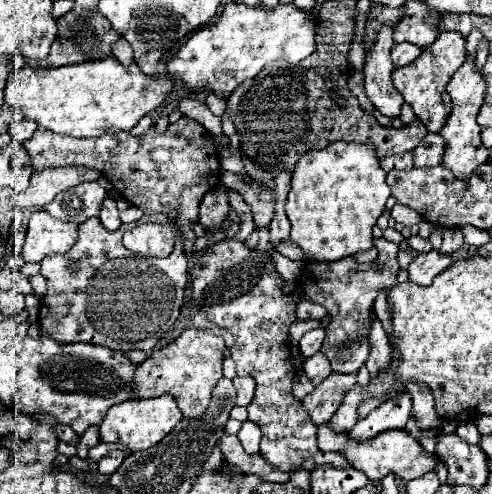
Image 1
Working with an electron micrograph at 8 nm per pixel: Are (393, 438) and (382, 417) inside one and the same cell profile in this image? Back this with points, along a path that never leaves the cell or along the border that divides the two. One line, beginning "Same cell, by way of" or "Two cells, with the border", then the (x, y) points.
Two cells, with the border (350, 431), (351, 436), (353, 438), (367, 439), (376, 437), (378, 433), (383, 433), (384, 431), (388, 431), (388, 429), (405, 430)

